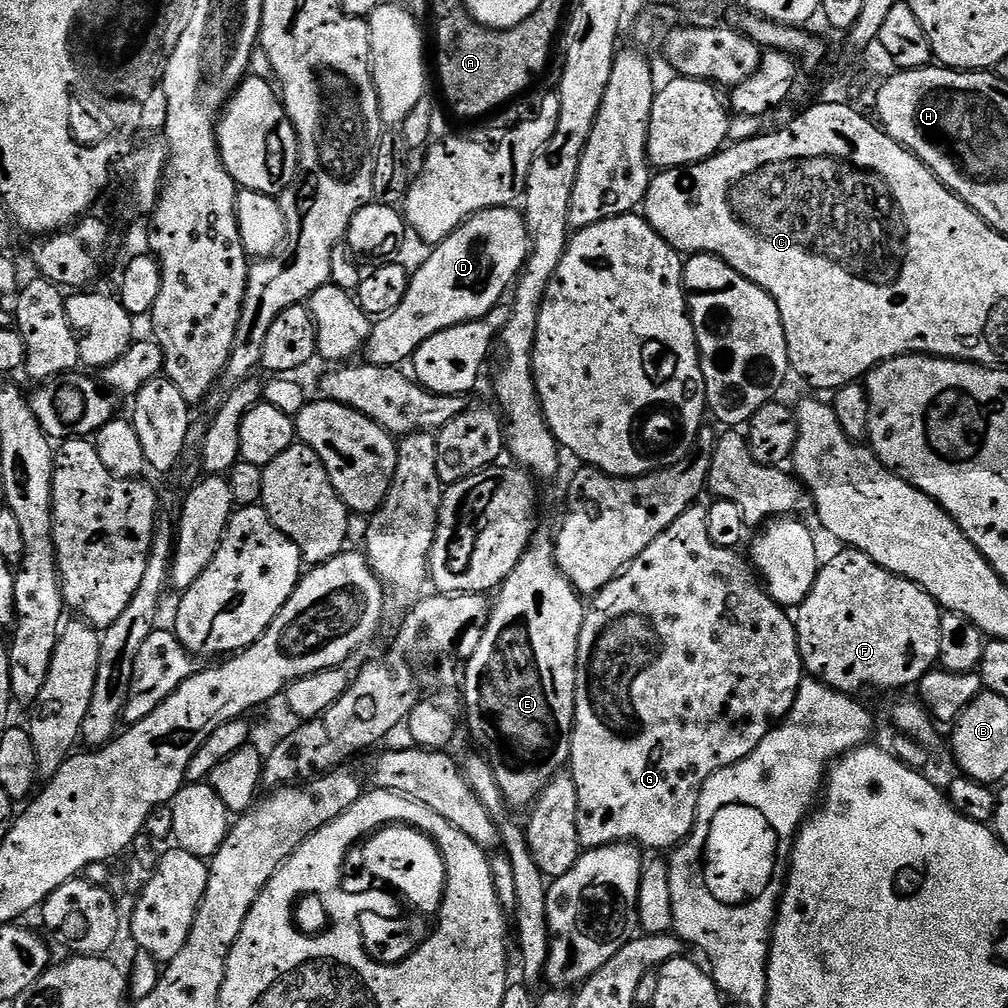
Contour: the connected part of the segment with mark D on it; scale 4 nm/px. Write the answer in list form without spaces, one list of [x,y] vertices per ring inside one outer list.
[[[519,207],[487,208],[475,212],[469,220],[458,225],[441,244],[435,245],[432,252],[420,264],[417,272],[411,273],[406,298],[388,316],[381,316],[373,323],[372,332],[366,345],[367,363],[383,368],[395,368],[403,365],[403,360],[411,361],[415,352],[428,338],[437,334],[456,330],[459,324],[468,324],[471,320],[480,320],[496,308],[496,303],[509,295],[524,264],[532,250],[532,239],[528,233],[528,224]]]

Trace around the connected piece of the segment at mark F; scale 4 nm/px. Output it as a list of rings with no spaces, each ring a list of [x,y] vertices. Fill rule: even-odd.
[[[857,548],[840,550],[836,557],[828,565],[821,567],[816,573],[816,581],[810,590],[808,597],[802,601],[794,612],[796,626],[796,641],[800,651],[800,661],[804,663],[804,671],[811,679],[819,680],[827,688],[833,688],[839,692],[860,694],[863,688],[908,688],[919,685],[920,679],[937,667],[940,659],[940,617],[942,609],[930,594],[926,594],[914,582],[910,582],[904,576],[895,576],[890,570],[878,566],[866,554],[862,554]]]

